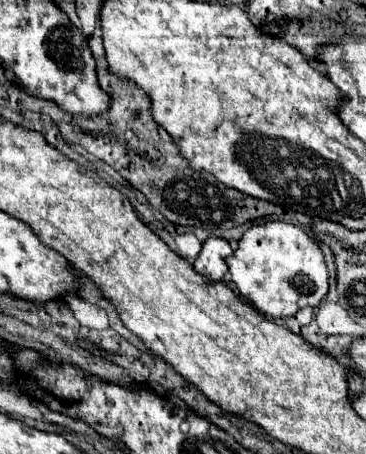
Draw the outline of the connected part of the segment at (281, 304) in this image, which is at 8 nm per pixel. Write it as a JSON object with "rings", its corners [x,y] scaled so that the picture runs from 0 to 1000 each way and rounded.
{"rings":[[[730,489],[686,498],[653,529],[653,546],[620,568],[631,617],[653,648],[735,700],[806,696],[822,678],[866,678],[899,634],[899,595],[866,533],[817,498]]]}

